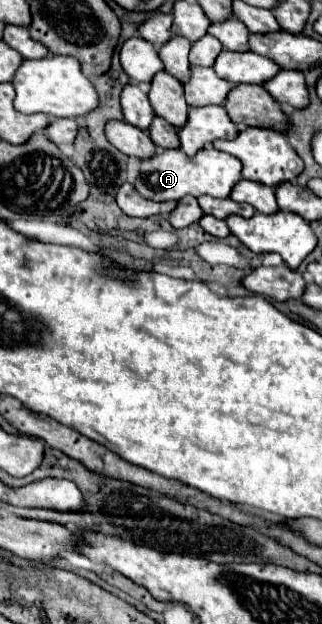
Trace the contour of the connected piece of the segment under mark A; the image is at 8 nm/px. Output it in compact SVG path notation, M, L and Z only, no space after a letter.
M213 147L201 149L195 157L187 157L181 153L181 149L165 149L159 151L155 157L143 161L143 173L141 179L135 181L135 189L151 199L151 201L179 201L185 195L201 197L211 195L219 199L227 199L231 195L231 189L243 179L241 177L241 161L235 159L229 153L217 151Z

